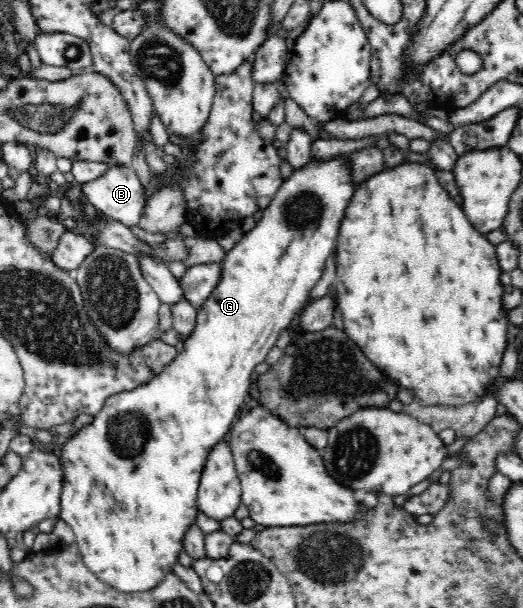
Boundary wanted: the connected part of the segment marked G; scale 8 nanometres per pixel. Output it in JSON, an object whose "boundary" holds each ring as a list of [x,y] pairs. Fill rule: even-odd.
{"boundary":[[[342,155],[330,159],[329,161],[310,161],[301,169],[294,170],[289,179],[286,179],[278,189],[272,202],[263,210],[262,218],[255,224],[255,227],[245,233],[241,240],[237,242],[225,254],[221,264],[220,280],[216,282],[214,290],[206,298],[206,302],[197,309],[196,324],[194,330],[187,335],[176,358],[164,367],[162,372],[156,374],[134,390],[124,390],[118,394],[112,394],[104,400],[102,408],[94,414],[92,422],[82,426],[78,432],[61,444],[58,460],[61,462],[61,472],[63,472],[63,490],[60,494],[61,512],[59,518],[66,521],[72,528],[75,535],[75,544],[80,551],[84,564],[102,581],[121,592],[144,592],[154,588],[162,576],[170,571],[170,566],[176,562],[178,552],[183,551],[183,539],[187,529],[195,522],[196,513],[199,510],[197,504],[197,493],[206,463],[206,454],[210,452],[212,446],[227,438],[230,426],[239,417],[240,406],[244,402],[244,396],[250,388],[250,378],[254,367],[260,362],[264,362],[266,354],[274,346],[278,335],[282,330],[290,327],[290,322],[296,318],[308,304],[308,294],[314,284],[320,282],[323,271],[326,267],[328,256],[333,254],[336,246],[336,236],[338,236],[338,226],[344,218],[344,208],[348,206],[356,184],[352,181],[350,167],[342,163]]]}

